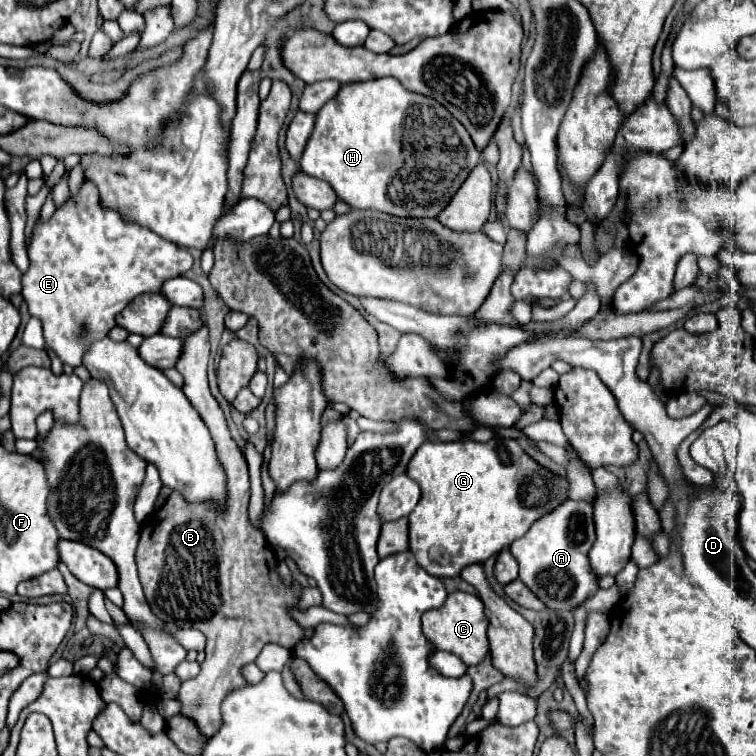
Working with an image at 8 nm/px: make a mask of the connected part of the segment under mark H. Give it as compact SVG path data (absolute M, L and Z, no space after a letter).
M381 77L381 79L373 79L373 81L341 85L339 93L319 109L317 123L313 127L311 139L305 145L305 151L303 151L303 157L301 157L299 163L301 163L303 173L327 181L335 189L337 197L341 201L345 201L351 209L375 209L375 211L389 213L389 215L395 215L395 217L437 217L445 209L445 205L451 201L451 197L457 193L457 189L463 185L463 181L473 171L473 167L481 163L481 151L477 151L477 147L473 145L473 141L471 141L469 133L465 131L465 127L441 103L437 103L431 97L405 91L403 85L395 77Z

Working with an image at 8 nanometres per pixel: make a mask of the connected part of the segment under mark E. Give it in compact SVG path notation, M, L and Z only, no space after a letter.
M83 183L75 203L67 201L59 211L53 213L49 221L37 221L27 253L31 267L23 275L21 295L29 307L30 315L43 323L47 347L71 367L81 363L81 355L85 355L91 343L103 339L107 331L115 327L115 315L133 297L141 293L157 293L167 279L183 275L193 265L193 257L187 249L155 235L145 227L127 225L115 211L101 209L97 189L91 183Z

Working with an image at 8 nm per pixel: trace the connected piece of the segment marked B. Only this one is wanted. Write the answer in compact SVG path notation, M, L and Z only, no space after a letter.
M203 319L201 331L195 331L195 335L187 335L183 339L185 347L181 351L181 359L177 361L175 369L183 375L183 393L191 401L191 405L199 411L201 419L211 431L211 437L215 441L217 457L227 473L227 515L219 515L213 505L191 505L185 499L181 499L179 493L171 493L171 497L157 507L143 523L141 523L141 539L137 547L137 569L139 579L147 597L147 603L151 605L151 611L165 623L183 627L189 625L193 629L199 629L207 637L207 659L201 663L201 673L195 679L189 679L181 685L179 701L183 703L183 715L193 719L203 735L213 737L215 731L221 729L221 701L231 689L247 685L241 677L241 667L245 663L255 661L259 651L267 643L279 643L287 649L293 649L299 639L305 637L305 627L301 627L291 615L291 609L299 609L299 597L303 587L293 581L291 585L285 585L281 575L277 573L277 561L275 551L267 543L267 539L249 523L249 473L247 473L247 461L237 447L237 443L231 439L225 417L221 407L217 405L215 397L209 391L207 383L207 361L209 361L209 329Z

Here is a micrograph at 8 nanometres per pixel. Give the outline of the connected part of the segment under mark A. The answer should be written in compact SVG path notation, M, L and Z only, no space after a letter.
M567 499L549 515L537 519L531 529L515 539L509 547L519 563L519 579L555 611L571 611L599 589L599 583L589 567L587 553L595 543L593 507L585 501Z

